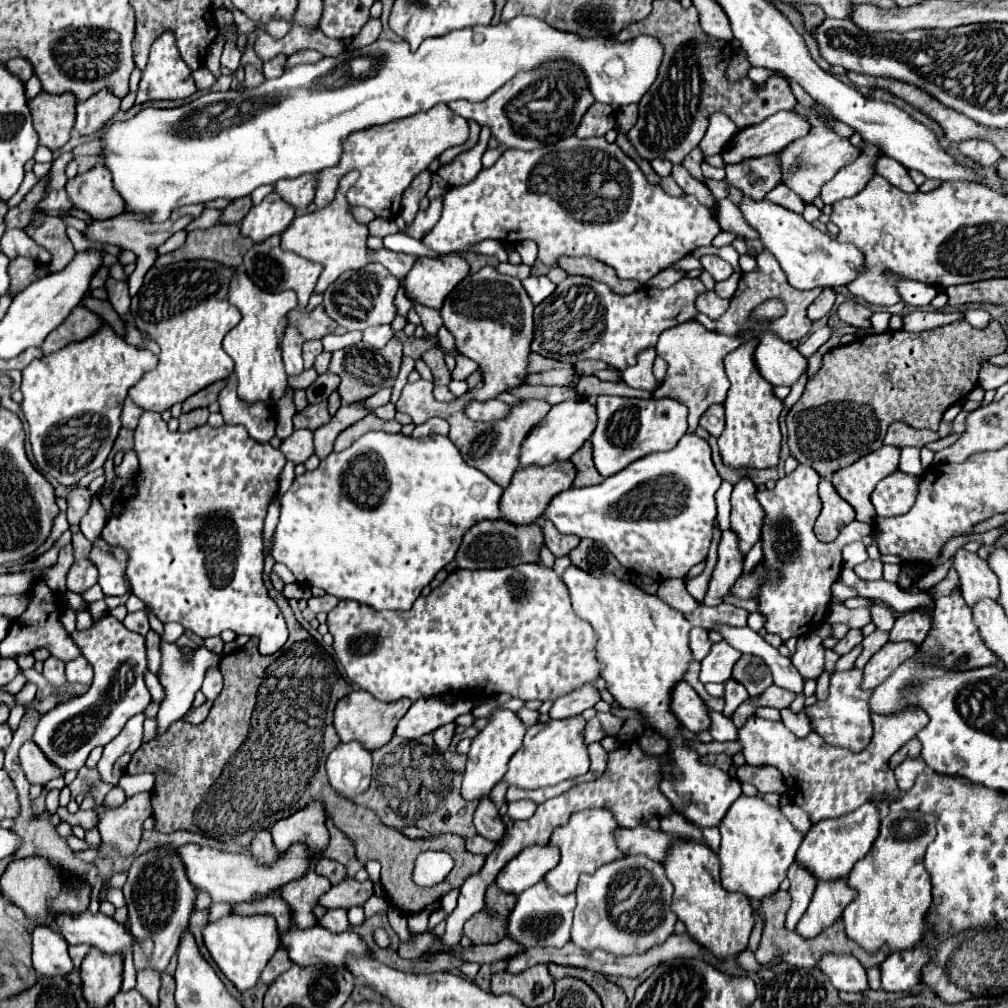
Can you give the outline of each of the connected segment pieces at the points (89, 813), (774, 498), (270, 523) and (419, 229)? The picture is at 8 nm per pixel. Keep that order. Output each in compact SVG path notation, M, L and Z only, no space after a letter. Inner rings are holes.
M59 808L57 814L67 820L71 826L81 826L83 830L89 830L95 826L95 820L97 820L97 814L95 810L83 810L83 812L77 812L77 814L69 814L67 808Z
M797 466L797 470L781 480L769 492L757 492L757 500L765 510L761 526L763 544L763 566L767 572L777 572L779 578L767 576L759 586L757 606L759 614L765 616L765 630L781 636L781 640L799 638L815 632L827 614L831 602L831 586L841 574L841 550L851 542L871 536L871 524L852 521L845 526L831 543L817 540L813 522L819 516L822 504L817 494L819 476L811 466Z
M273 496L269 502L269 508L267 508L267 516L265 516L265 530L263 530L265 544L271 540L277 522L279 522L279 496Z
M443 196L431 200L431 204L429 204L429 208L425 212L417 212L417 218L407 228L407 234L421 240L435 226L435 222L437 222L437 218L441 214L441 208L443 208Z

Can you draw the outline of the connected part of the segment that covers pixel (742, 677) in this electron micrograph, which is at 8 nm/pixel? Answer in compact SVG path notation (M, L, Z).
M747 656L739 658L737 666L733 668L733 678L745 686L749 696L759 696L773 684L769 666L765 666L765 662L749 662Z

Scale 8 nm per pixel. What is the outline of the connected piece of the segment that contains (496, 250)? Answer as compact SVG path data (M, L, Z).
M484 240L474 246L470 252L484 255L495 255L499 262L508 262L507 252L504 248L504 243L498 240Z

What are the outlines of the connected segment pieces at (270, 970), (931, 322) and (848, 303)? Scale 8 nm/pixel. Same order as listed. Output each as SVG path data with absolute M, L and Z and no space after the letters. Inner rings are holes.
M277 950L277 952L273 954L273 958L267 962L265 970L261 972L261 982L263 982L263 984L271 984L279 974L287 972L291 966L293 966L293 964L285 958L285 952L283 952L283 950Z
M921 310L921 312L909 312L903 318L903 330L907 332L923 332L931 330L943 324L949 324L953 320L961 320L963 316L959 312L935 312L935 310Z
M845 300L837 306L837 314L842 321L850 325L867 328L871 325L873 312L855 300Z

